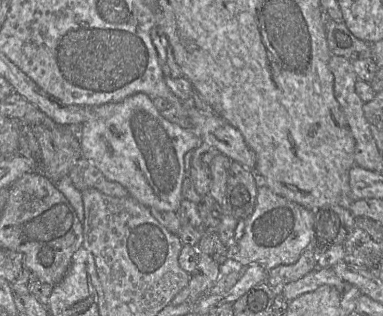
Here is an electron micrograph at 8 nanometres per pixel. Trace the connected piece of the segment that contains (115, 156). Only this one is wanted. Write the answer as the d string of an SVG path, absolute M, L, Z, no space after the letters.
M136 93L120 102L87 108L87 119L78 128L82 157L92 162L109 181L124 186L129 195L148 208L177 212L182 201L185 177L184 155L202 142L194 133L169 122L145 93Z

